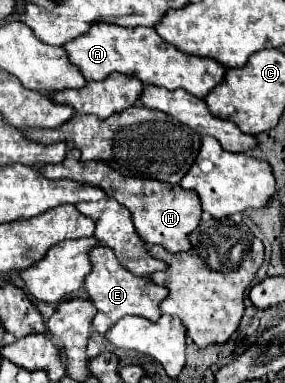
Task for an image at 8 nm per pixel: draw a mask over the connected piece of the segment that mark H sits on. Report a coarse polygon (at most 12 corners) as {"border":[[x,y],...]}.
{"border":[[70,148],[38,168],[102,188],[132,212],[140,238],[168,252],[190,248],[202,222],[194,190],[122,176]]}

